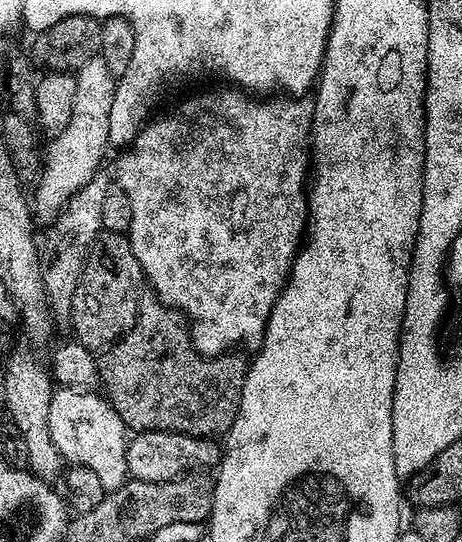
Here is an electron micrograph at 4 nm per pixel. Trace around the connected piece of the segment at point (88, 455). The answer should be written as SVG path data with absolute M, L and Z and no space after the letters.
M62 387L48 407L48 431L59 458L70 465L89 467L108 491L118 489L130 477L126 443L128 430L105 396L78 387Z

